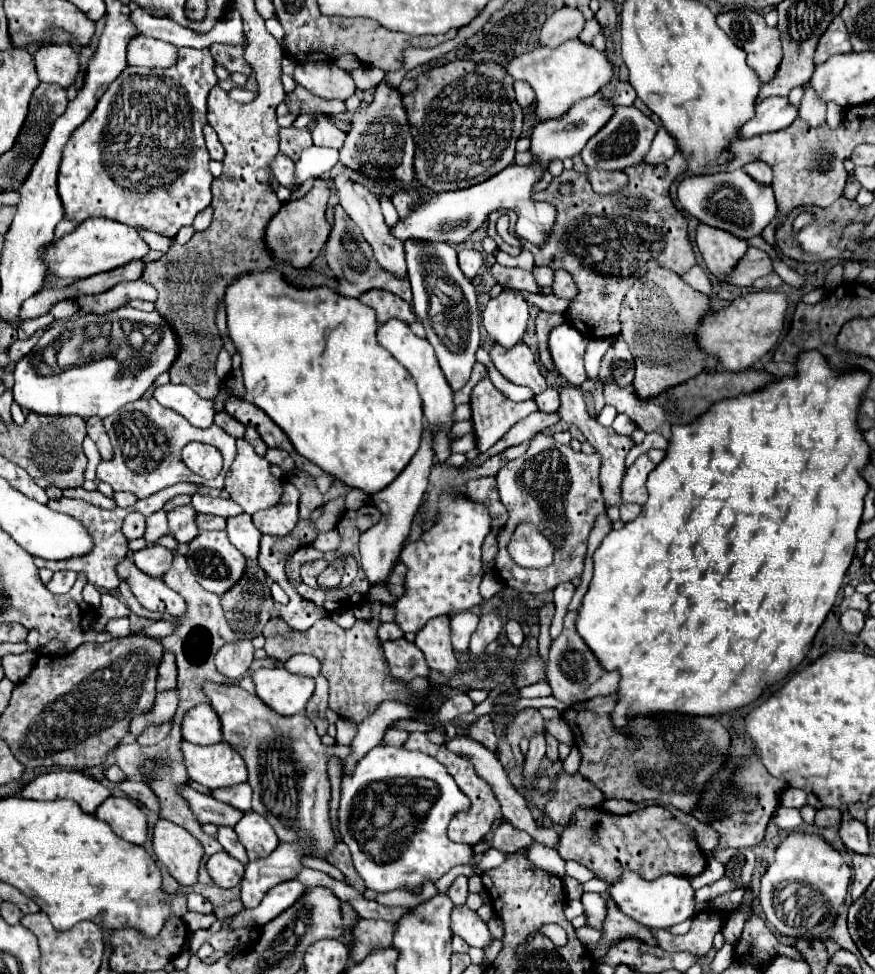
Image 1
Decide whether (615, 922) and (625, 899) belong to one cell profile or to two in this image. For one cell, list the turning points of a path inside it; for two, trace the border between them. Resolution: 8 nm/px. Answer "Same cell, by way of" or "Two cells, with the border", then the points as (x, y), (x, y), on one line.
Two cells, with the border (607, 895), (616, 904), (617, 910), (620, 910), (630, 919), (634, 919), (634, 921), (649, 927), (651, 930)

